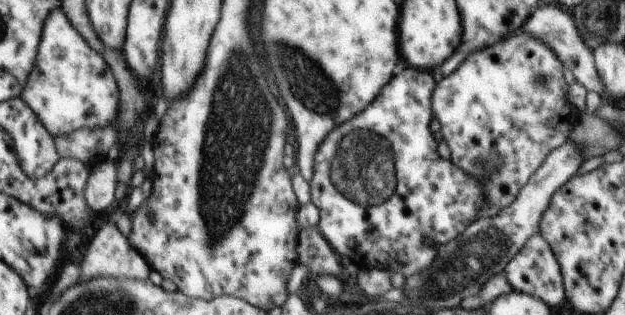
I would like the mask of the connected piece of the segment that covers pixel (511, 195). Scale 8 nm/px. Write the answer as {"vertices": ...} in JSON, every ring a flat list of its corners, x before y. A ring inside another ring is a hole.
{"vertices":[[521,32,521,34,504,38,501,42,497,42,495,46,489,46,489,48,478,50,475,54,469,54,451,76,447,76,447,78,443,78,441,82,437,82,437,86,435,86,435,90,433,90,433,96,431,96,433,119,437,120,441,125,442,136,452,152,450,160,453,164,455,164,457,168,461,168,465,174,483,180,483,196,485,196,485,200,487,200,487,205,500,206,501,209,509,206,517,198,523,186,530,181,535,171,543,164,547,155,554,148,565,144,569,140,569,134,571,134,571,130,574,129,576,123,575,118,578,115,577,111,569,105,569,98,567,98,569,86,563,76,564,69,565,66,559,62,559,58,555,56,555,52,553,52,545,42,533,38,531,34,523,34,523,32]]}

